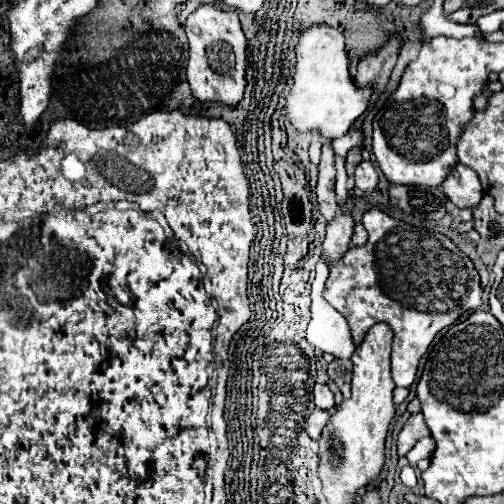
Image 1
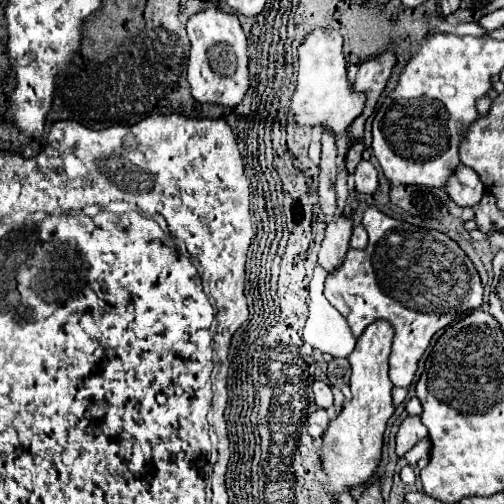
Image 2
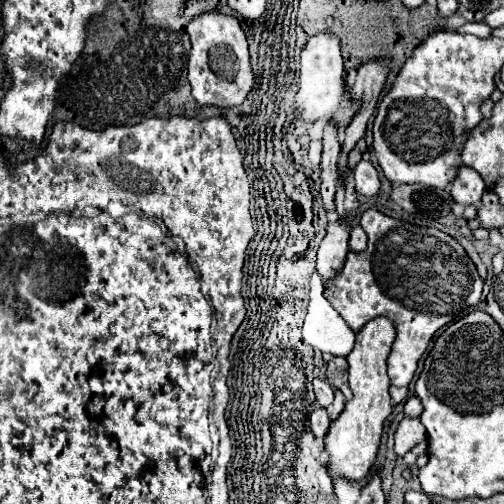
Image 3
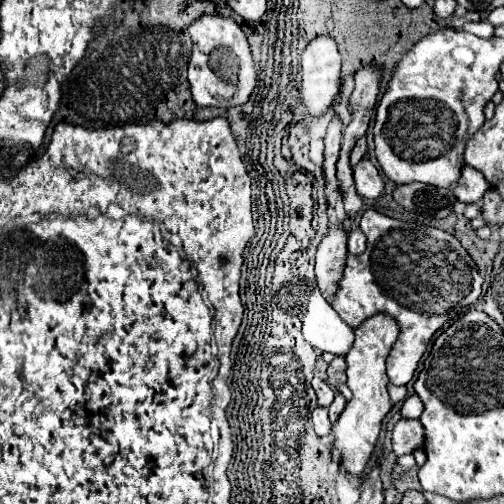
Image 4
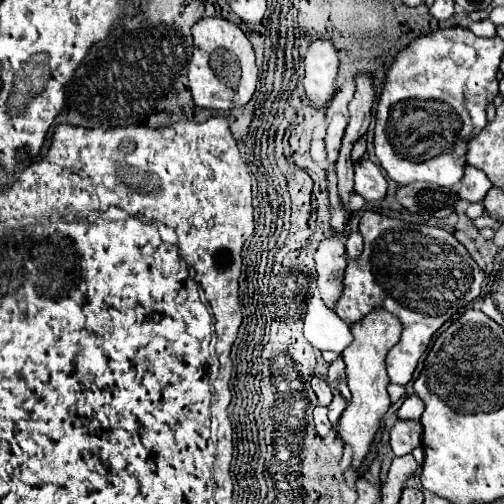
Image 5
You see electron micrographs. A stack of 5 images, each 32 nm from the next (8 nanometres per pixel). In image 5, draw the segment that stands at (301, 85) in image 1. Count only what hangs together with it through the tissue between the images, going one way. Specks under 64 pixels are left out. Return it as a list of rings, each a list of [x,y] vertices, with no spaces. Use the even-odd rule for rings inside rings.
[[[318,40],[308,48],[304,64],[306,96],[312,100],[312,106],[318,108],[328,102],[330,94],[334,92],[334,80],[338,74],[338,54],[330,42]]]

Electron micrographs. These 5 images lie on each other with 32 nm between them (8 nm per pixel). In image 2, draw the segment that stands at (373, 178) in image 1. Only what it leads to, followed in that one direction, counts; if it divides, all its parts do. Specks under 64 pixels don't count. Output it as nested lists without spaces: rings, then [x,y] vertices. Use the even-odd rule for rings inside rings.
[[[362,160],[356,166],[354,178],[356,178],[356,190],[362,194],[374,194],[378,190],[378,172],[372,166],[372,162]]]

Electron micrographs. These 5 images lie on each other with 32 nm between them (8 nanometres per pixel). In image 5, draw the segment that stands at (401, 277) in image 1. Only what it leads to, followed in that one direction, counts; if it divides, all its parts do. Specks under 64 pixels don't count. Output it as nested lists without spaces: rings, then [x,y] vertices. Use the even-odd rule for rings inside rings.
[[[364,212],[364,216],[360,218],[360,234],[364,238],[364,252],[360,254],[360,258],[348,262],[346,276],[344,276],[344,290],[334,310],[348,324],[360,320],[376,306],[382,306],[388,312],[392,310],[392,314],[396,314],[402,320],[404,324],[402,338],[388,352],[388,376],[390,382],[406,386],[412,380],[416,364],[420,356],[426,352],[434,332],[480,294],[484,270],[472,260],[468,250],[448,230],[436,226],[410,224],[404,220],[380,216],[376,212]]]

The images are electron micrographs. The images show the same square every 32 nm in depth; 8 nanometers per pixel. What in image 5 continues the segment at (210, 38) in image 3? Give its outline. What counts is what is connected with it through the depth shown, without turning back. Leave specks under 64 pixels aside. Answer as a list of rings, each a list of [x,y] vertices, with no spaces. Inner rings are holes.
[[[202,18],[192,26],[194,52],[188,66],[188,80],[194,104],[212,110],[232,110],[246,106],[258,84],[258,66],[250,40],[232,22],[224,18]]]

